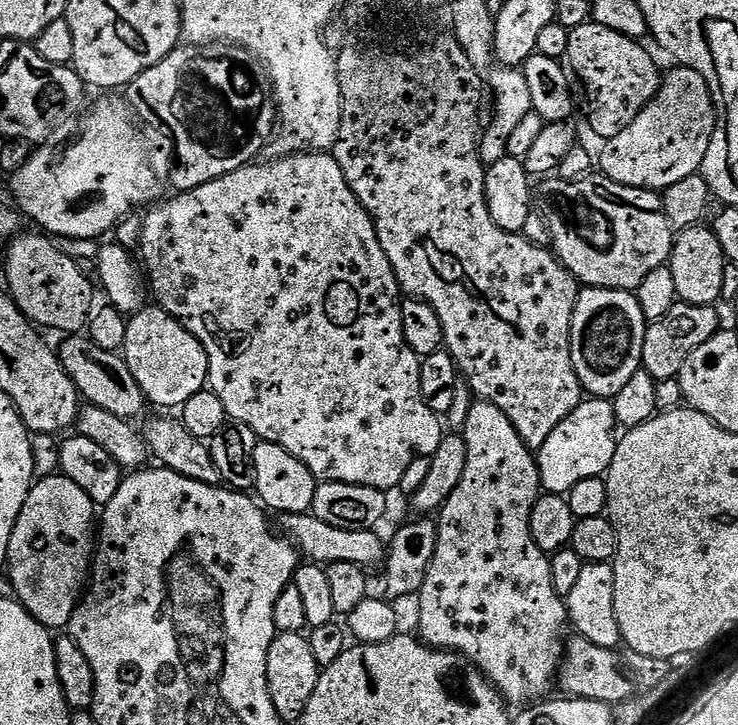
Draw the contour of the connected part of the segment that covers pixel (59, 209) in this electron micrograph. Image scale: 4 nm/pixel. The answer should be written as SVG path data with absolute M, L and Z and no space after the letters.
M108 94L105 100L95 101L91 105L91 118L90 126L84 131L79 133L78 138L60 157L55 160L52 157L52 148L48 146L41 147L39 150L33 151L32 155L28 157L28 160L21 166L21 168L14 173L11 173L10 180L12 180L12 196L11 199L14 201L15 207L19 209L25 217L27 215L34 223L37 224L37 229L43 230L45 233L51 234L56 238L63 239L97 239L103 238L108 232L111 233L115 229L116 225L124 219L125 216L129 215L133 210L140 210L136 208L143 209L145 206L151 205L153 202L159 201L160 196L160 180L156 177L156 172L152 169L152 164L148 161L148 152L144 149L144 136L140 131L142 131L141 125L138 123L133 111L128 106L127 99L118 97L116 94Z

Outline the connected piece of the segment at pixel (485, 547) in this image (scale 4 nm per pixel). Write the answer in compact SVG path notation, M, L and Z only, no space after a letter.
M477 399L473 403L463 426L462 435L468 446L466 474L462 474L462 482L458 482L454 494L450 494L450 498L438 513L436 525L438 546L434 550L434 558L426 570L426 582L422 582L418 593L418 601L420 600L420 632L418 631L418 636L430 648L459 652L461 656L464 656L480 669L483 676L496 687L497 692L504 697L509 705L520 704L519 706L524 706L529 702L540 702L551 693L548 691L554 688L554 681L557 679L560 661L564 658L566 647L564 627L568 628L570 621L565 597L560 596L558 590L554 590L554 582L550 582L549 553L544 552L538 546L538 542L534 542L530 530L530 514L534 510L536 501L542 495L537 457L534 455L533 449L524 445L518 430L514 430L514 422L510 422L510 418L506 418L506 414L502 414L502 410L498 410L498 406L494 406L489 400Z

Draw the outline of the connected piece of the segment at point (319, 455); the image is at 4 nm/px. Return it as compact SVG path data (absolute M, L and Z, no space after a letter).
M297 152L294 156L281 156L269 159L269 161L269 164L260 164L261 162L246 164L243 168L234 170L222 178L206 182L206 186L198 186L189 192L173 195L173 200L166 201L167 199L165 199L163 202L147 209L147 212L149 212L148 216L145 215L143 217L144 225L142 226L139 251L141 253L144 252L142 264L146 269L146 280L150 285L151 295L153 297L156 295L155 303L172 315L187 332L194 334L198 338L200 345L204 347L204 352L208 356L207 387L214 394L218 394L222 406L226 406L226 414L229 421L250 426L250 430L254 430L256 437L263 443L277 444L286 450L290 450L290 454L294 454L294 458L301 460L311 470L317 481L327 482L333 480L343 484L370 486L371 488L381 490L389 490L388 488L393 488L393 490L399 489L402 482L402 474L406 474L406 470L410 470L410 462L414 462L423 456L431 458L440 449L440 444L444 441L446 435L446 428L442 423L441 417L434 410L430 410L430 406L426 406L426 402L422 398L422 390L420 389L421 357L416 356L414 350L410 350L410 346L402 334L402 314L400 313L402 293L400 291L400 283L396 280L394 270L382 250L380 239L376 233L376 226L372 223L372 217L361 206L359 198L356 197L354 190L346 182L346 178L342 174L342 166L338 166L338 162L331 154L328 152Z

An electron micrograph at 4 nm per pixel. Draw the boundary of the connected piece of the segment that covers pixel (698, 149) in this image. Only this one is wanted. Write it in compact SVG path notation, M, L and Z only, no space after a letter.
M672 66L669 72L663 73L655 98L640 111L638 118L634 118L634 122L630 122L630 126L626 126L622 134L606 141L600 156L598 152L599 171L609 180L627 188L663 190L674 186L674 182L682 182L682 178L695 176L703 169L706 150L712 147L716 117L712 89L709 88L706 78L702 78L702 74L698 74L698 70L693 68Z

